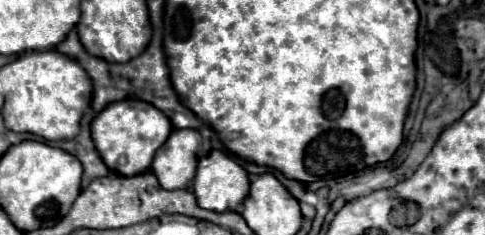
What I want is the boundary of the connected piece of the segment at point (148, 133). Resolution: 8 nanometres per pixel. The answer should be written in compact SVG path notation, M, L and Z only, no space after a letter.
M135 97L111 103L91 123L91 135L101 159L111 171L127 177L149 171L155 151L165 143L165 137L169 137L171 129L171 121L165 117L165 113L161 113L155 105Z

